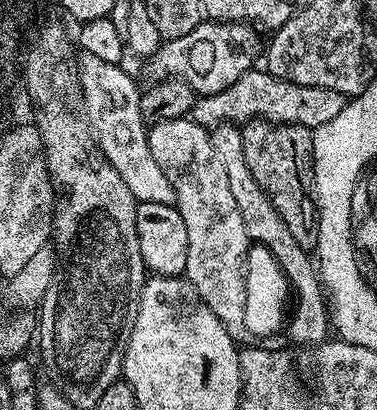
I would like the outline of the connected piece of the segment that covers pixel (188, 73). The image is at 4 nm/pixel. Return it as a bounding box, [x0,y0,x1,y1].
[146,22,261,97]

